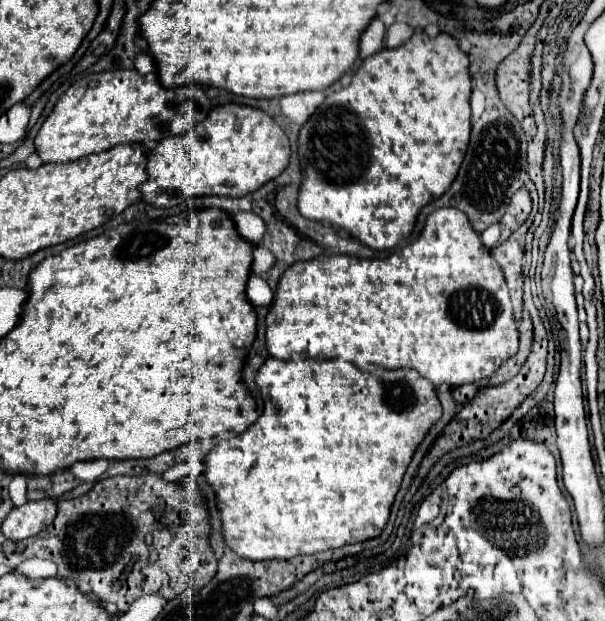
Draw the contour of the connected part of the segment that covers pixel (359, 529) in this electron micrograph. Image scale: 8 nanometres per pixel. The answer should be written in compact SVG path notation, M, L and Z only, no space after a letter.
M269 358L259 372L255 374L255 384L265 400L263 414L251 424L245 432L219 442L207 456L205 456L205 472L203 476L211 484L217 500L217 510L221 514L221 532L223 542L241 558L247 560L271 560L271 558L293 558L299 554L315 554L325 552L329 548L339 548L343 544L361 542L373 536L379 536L387 518L395 494L399 490L406 469L416 448L423 440L425 432L441 418L441 404L437 400L435 388L431 382L421 378L413 368L399 368L399 370L377 370L375 374L363 372L351 362L345 360L275 360Z

